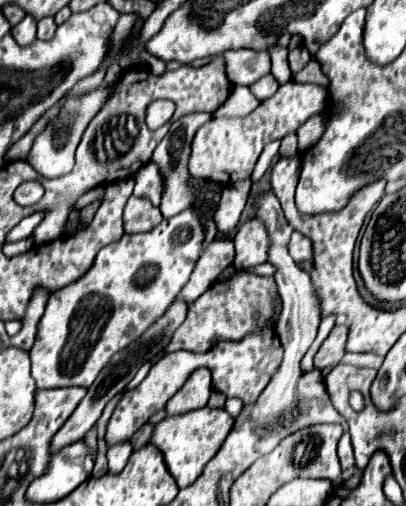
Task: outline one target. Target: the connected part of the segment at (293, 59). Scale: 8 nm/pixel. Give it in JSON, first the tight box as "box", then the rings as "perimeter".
{"box":[288,48,312,74],"perimeter":[[[296,48],[296,50],[292,50],[292,52],[288,54],[288,64],[290,64],[292,74],[298,72],[298,70],[302,70],[304,64],[306,64],[310,58],[312,58],[312,56],[308,54],[306,48]]]}

